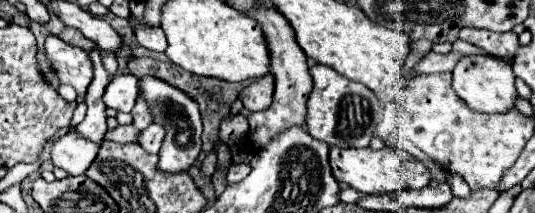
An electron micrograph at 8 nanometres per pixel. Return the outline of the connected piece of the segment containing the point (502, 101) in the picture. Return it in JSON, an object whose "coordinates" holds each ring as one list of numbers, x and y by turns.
{"coordinates":[[463,56,453,70,453,90,461,100,465,100,465,104,469,104,469,108,485,114,507,112,513,108,513,100,517,96,511,66,493,56]]}

